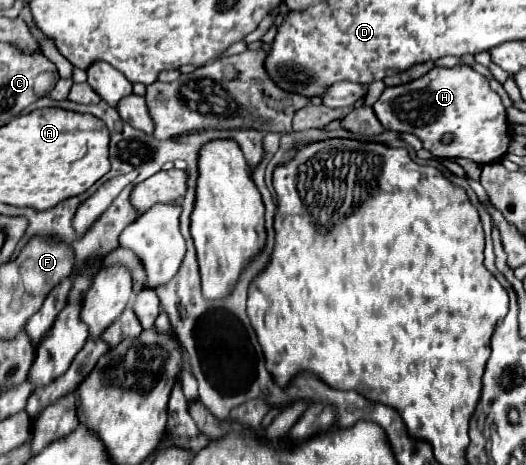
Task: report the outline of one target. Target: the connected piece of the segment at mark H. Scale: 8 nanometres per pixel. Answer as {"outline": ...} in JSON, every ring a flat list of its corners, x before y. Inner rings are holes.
{"outline":[[467,65,453,69,435,67,407,85,387,87,373,105,373,111,385,129,417,135,423,147,441,159,467,157,485,165,499,161,507,153,509,125,501,97,489,87,483,75],[443,133,453,133,455,139,443,145]]}

